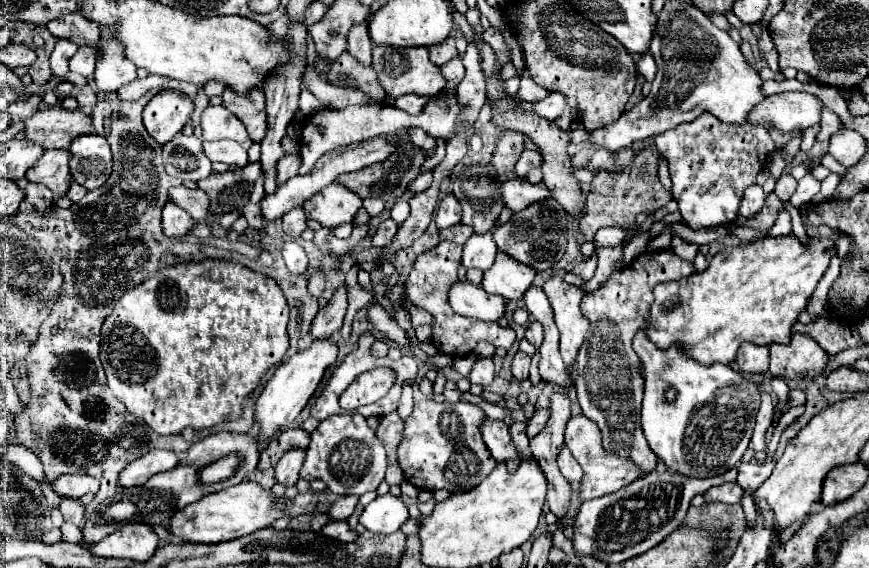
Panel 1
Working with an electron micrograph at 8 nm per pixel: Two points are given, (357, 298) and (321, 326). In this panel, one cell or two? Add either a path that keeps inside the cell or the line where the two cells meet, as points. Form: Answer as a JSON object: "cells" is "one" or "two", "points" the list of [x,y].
{"cells":"two","points":[[338,335],[343,326],[343,321],[348,308],[348,290],[345,285]]}

